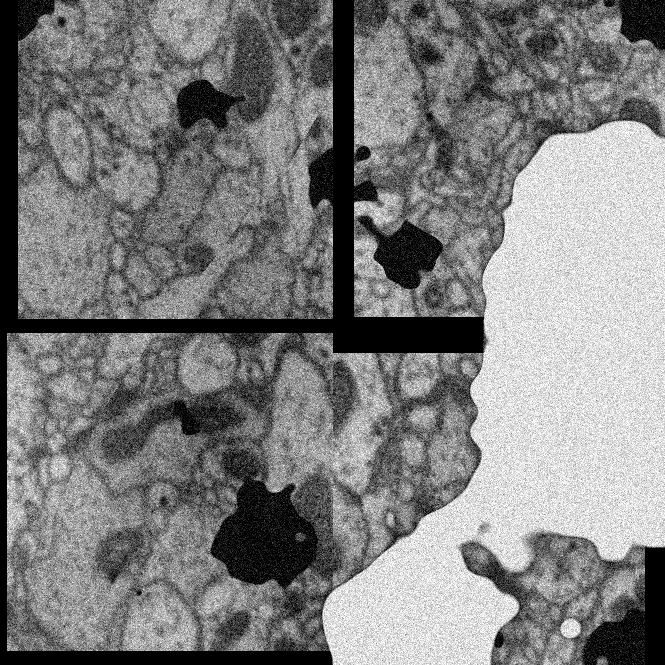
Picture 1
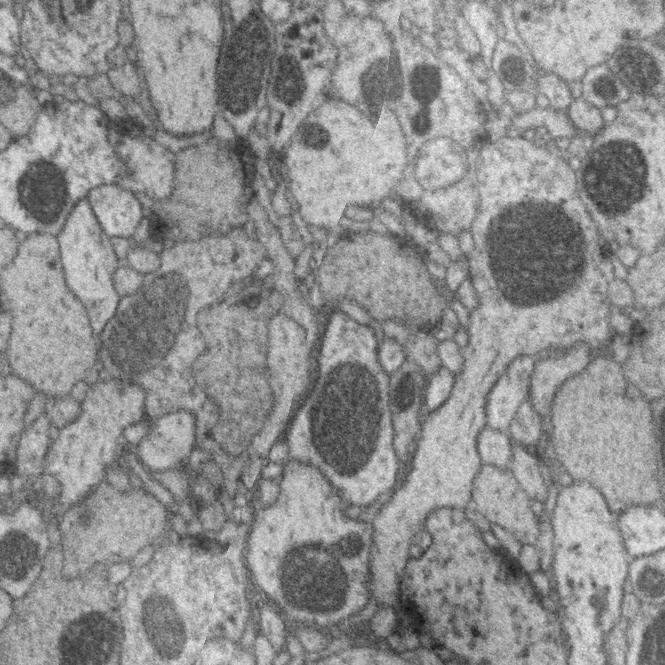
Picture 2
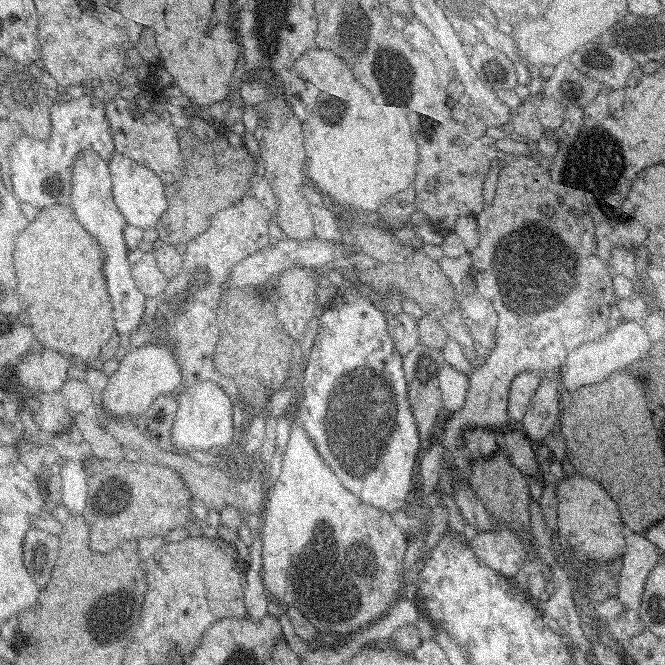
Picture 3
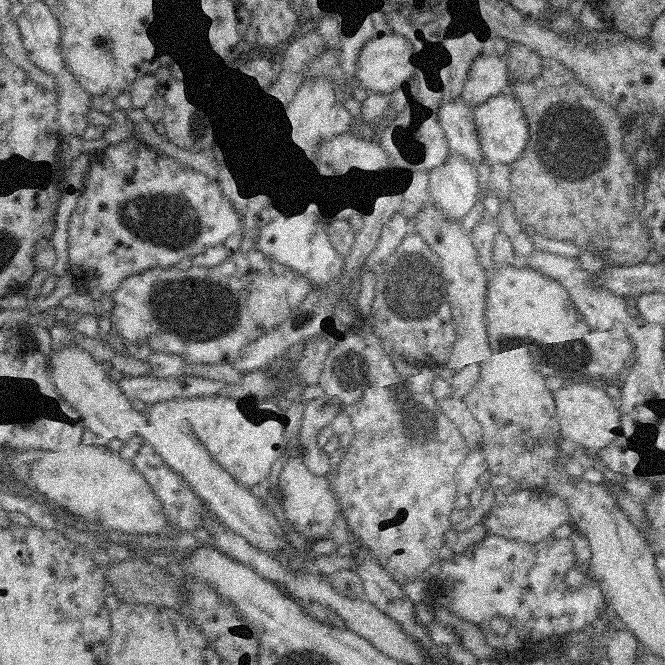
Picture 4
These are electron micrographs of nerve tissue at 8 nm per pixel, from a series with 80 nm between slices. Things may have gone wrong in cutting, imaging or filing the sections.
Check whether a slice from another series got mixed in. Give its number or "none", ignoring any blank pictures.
4

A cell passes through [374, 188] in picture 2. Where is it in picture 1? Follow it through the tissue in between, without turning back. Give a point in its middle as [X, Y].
[366, 85]

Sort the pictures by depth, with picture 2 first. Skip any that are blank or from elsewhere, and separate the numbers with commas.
2, 3, 1

